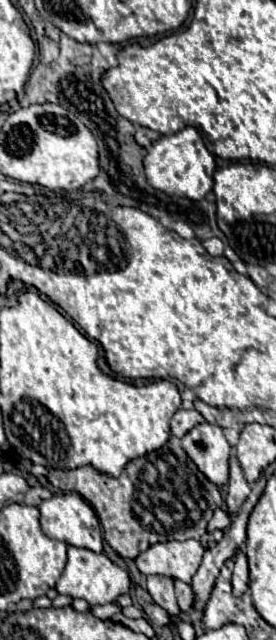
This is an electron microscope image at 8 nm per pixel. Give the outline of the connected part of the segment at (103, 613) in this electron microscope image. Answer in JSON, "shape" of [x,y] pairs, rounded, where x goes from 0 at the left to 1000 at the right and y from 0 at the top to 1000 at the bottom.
{"shape":[[[413,941],[384,945],[344,947],[330,956],[344,964],[384,969],[402,967],[413,961],[435,958],[438,950]]]}

